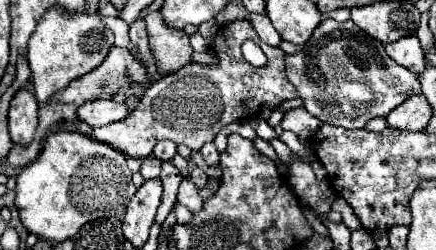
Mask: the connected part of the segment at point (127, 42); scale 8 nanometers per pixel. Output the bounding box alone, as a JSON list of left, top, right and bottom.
[103,16,141,60]

